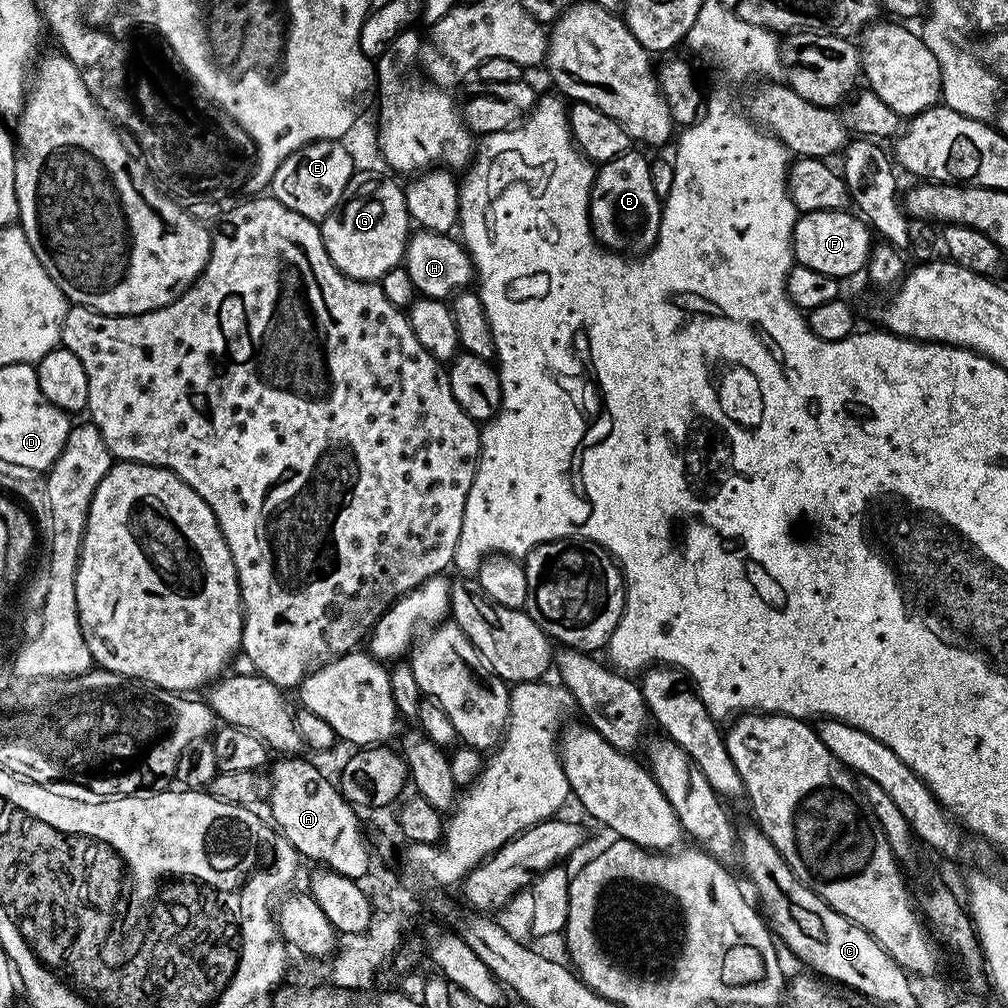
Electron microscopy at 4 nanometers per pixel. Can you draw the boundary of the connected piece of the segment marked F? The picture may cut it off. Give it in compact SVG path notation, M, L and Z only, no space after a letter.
M818 210L797 215L796 224L792 227L792 254L795 263L806 266L810 270L818 270L818 274L830 274L837 278L852 276L855 272L863 273L868 266L868 255L872 253L874 236L869 225L859 215L851 216L850 213L852 212L848 210L838 212Z

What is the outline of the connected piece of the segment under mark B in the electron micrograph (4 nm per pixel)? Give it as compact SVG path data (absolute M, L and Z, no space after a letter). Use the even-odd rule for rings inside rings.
M629 150L599 165L588 199L592 237L601 248L617 254L643 254L656 244L662 200L654 194L649 157Z

